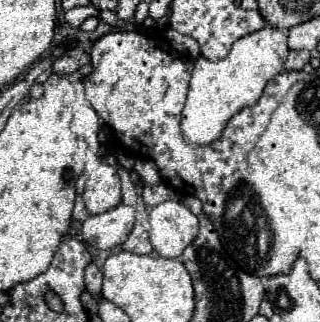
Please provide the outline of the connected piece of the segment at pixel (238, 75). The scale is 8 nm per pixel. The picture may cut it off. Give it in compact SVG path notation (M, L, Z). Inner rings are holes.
M265 23L263 29L237 39L225 59L209 61L205 57L195 59L191 75L189 95L181 111L181 131L191 145L209 145L221 137L227 121L243 107L255 105L263 93L267 81L283 71L287 59L287 31L275 29Z

